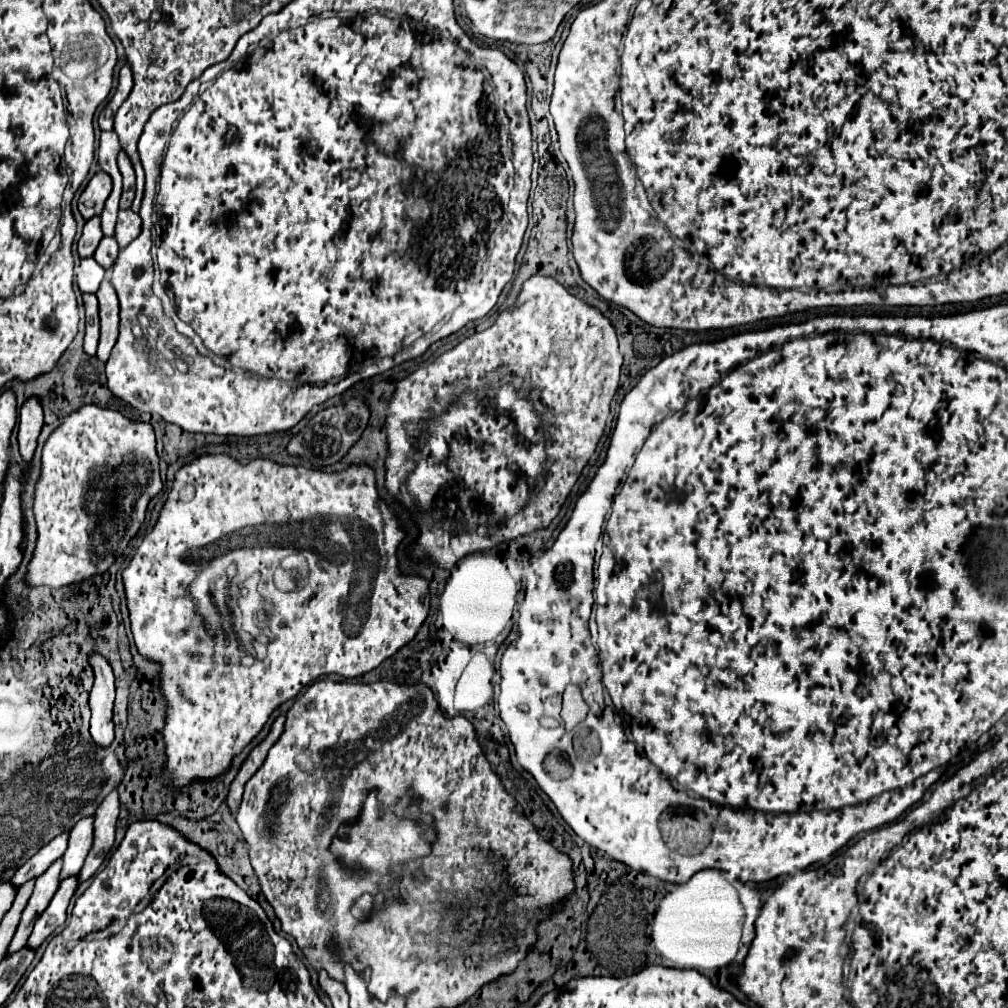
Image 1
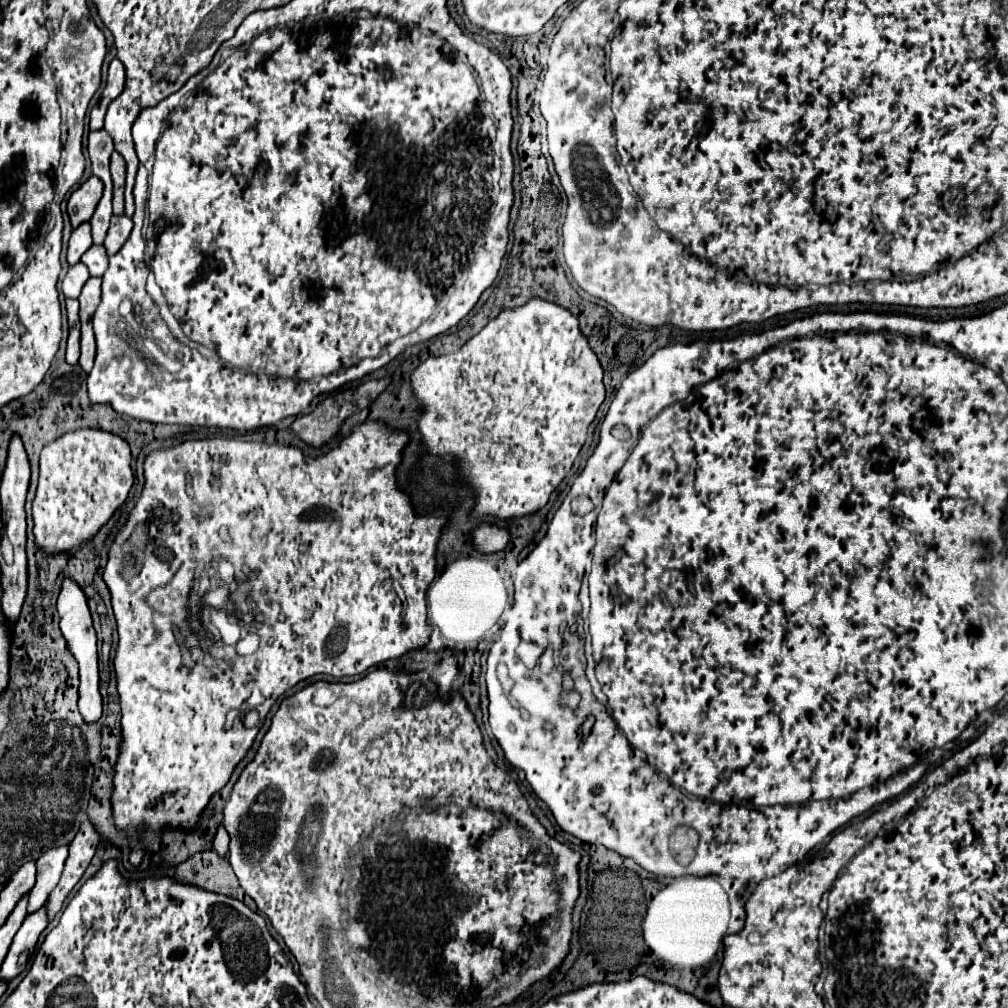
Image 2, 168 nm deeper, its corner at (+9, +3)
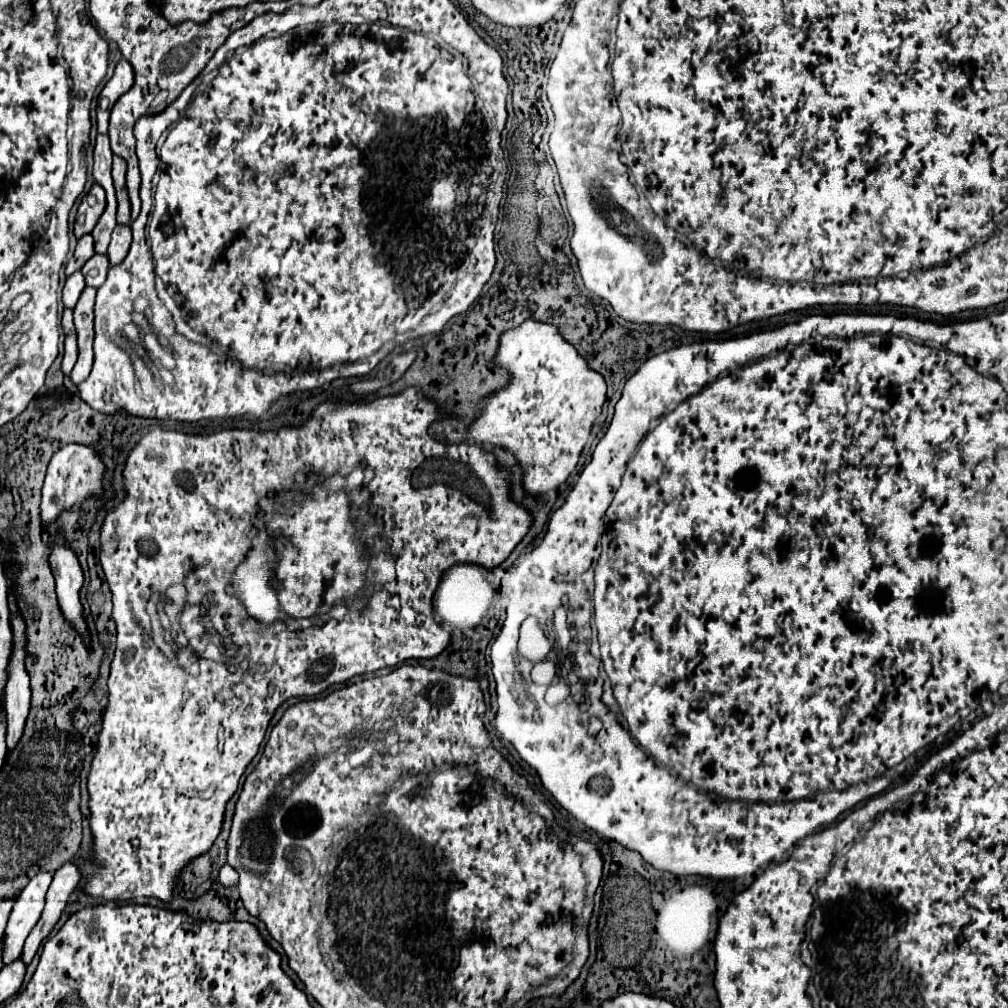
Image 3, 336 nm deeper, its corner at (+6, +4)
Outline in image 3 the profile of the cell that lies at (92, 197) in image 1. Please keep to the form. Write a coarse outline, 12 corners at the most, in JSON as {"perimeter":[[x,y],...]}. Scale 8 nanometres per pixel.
{"perimeter":[[94,184],[78,206],[76,238],[92,232],[106,206],[104,188]]}

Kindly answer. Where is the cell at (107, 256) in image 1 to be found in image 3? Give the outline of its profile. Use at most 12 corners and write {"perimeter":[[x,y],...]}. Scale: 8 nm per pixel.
{"perimeter":[[106,254],[94,256],[82,266],[86,284],[98,288],[110,268]]}

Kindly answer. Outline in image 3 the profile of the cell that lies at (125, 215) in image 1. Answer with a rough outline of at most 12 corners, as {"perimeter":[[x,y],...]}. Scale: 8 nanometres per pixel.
{"perimeter":[[118,224],[108,246],[110,264],[126,258],[132,242],[130,226]]}

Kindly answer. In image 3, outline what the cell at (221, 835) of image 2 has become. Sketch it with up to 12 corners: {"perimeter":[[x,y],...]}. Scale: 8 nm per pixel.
{"perimeter":[[230,864],[220,868],[220,882],[224,886],[236,886],[238,874]]}

